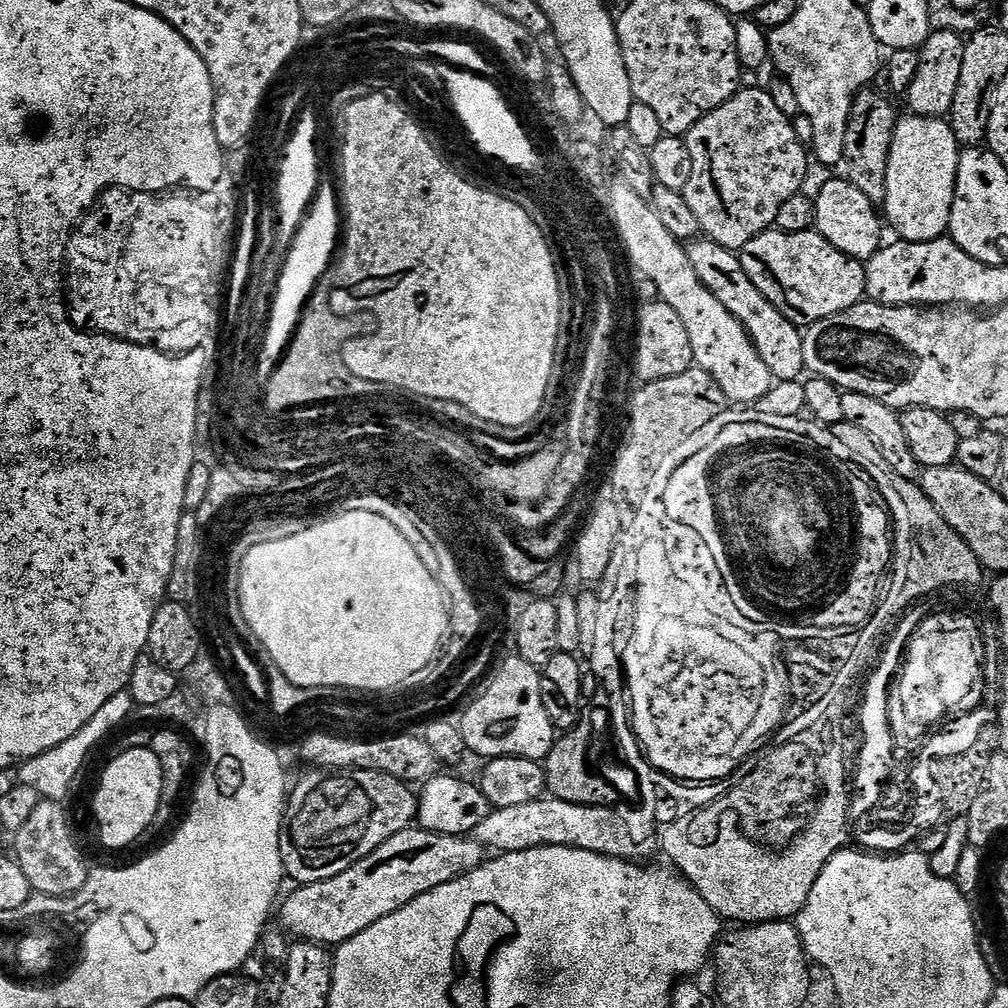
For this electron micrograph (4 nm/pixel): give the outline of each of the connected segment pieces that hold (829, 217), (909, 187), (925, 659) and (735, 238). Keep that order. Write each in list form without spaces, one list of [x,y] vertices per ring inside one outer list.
[[[828,180],[820,188],[820,193],[815,193],[816,223],[815,231],[825,236],[829,242],[842,254],[861,262],[867,262],[875,252],[882,247],[880,241],[880,224],[882,228],[882,216],[877,205],[873,204],[858,186],[854,186],[851,180]]]
[[[907,115],[897,119],[892,135],[882,212],[887,227],[889,224],[901,241],[913,244],[941,239],[948,232],[962,146],[947,119]]]
[[[942,610],[928,617],[916,630],[915,638],[910,644],[905,646],[902,656],[902,667],[899,677],[904,679],[904,684],[918,684],[916,686],[916,698],[920,704],[920,713],[924,718],[945,719],[950,710],[964,703],[972,690],[983,681],[983,668],[985,652],[979,621],[962,614],[963,612],[953,612]]]
[[[741,87],[725,104],[703,116],[686,133],[686,139],[694,170],[683,194],[699,231],[720,247],[738,250],[746,246],[750,238],[758,238],[758,234],[769,231],[776,223],[778,210],[782,210],[782,202],[797,196],[808,176],[810,152],[805,141],[804,144],[800,141],[795,126],[788,121],[779,102],[760,88]]]

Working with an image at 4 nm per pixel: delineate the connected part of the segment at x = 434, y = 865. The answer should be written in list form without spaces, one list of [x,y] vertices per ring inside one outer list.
[[[413,826],[382,842],[378,850],[354,862],[350,870],[342,870],[342,874],[334,874],[334,878],[322,882],[293,887],[293,892],[283,897],[284,905],[283,900],[279,905],[278,921],[287,935],[297,941],[339,946],[374,926],[374,922],[402,910],[402,906],[414,902],[414,898],[436,885],[457,880],[481,868],[485,859],[486,848],[471,835],[440,836]]]

